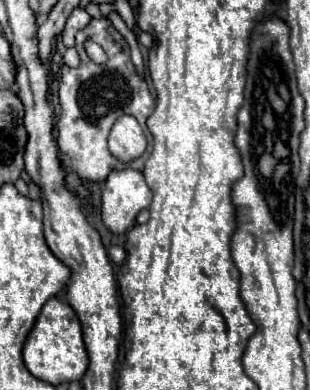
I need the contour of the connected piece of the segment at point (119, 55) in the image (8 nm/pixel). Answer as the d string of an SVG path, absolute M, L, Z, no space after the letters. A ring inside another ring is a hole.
M92 18L90 24L76 34L76 50L80 54L82 64L78 68L62 66L62 70L60 70L60 74L62 74L60 90L58 90L60 106L62 106L62 114L58 116L60 152L70 158L70 166L72 166L70 170L76 170L76 174L82 180L88 180L88 182L106 180L106 176L116 168L116 162L120 162L108 150L110 126L116 122L118 116L132 114L140 122L142 130L148 136L148 148L140 158L136 158L134 162L128 162L126 166L142 170L146 158L152 152L152 136L146 128L146 118L154 112L156 102L148 90L144 76L136 72L136 68L130 60L130 48L126 44L124 36L112 26L112 22L108 18L100 18L100 20ZM86 38L94 38L104 48L104 52L108 56L108 60L104 64L96 64L86 56L86 52L84 52Z

